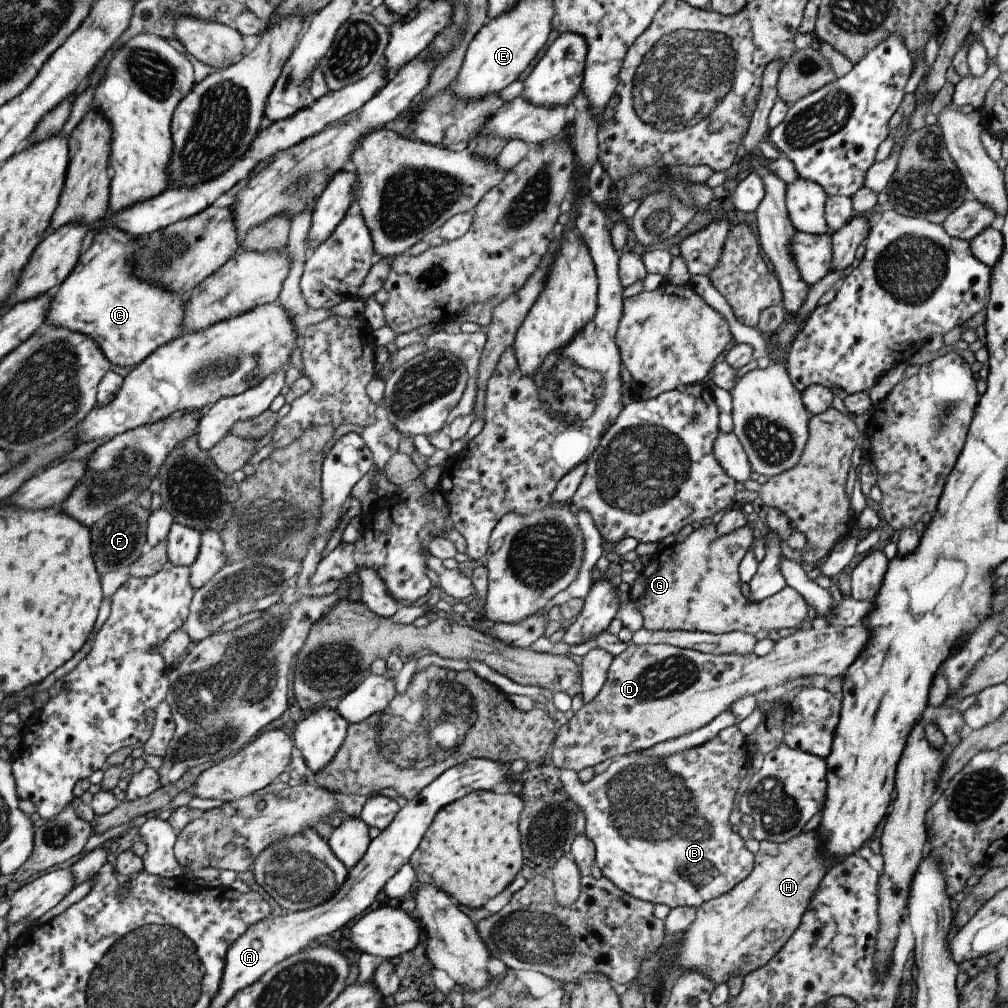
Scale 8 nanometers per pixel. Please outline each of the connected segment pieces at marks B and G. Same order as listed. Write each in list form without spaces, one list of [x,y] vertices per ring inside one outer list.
[[[735,725],[721,730],[703,746],[685,750],[685,754],[647,758],[638,751],[619,756],[607,766],[607,770],[589,781],[579,780],[573,770],[558,770],[558,778],[569,800],[583,813],[583,834],[594,846],[594,861],[602,877],[613,882],[625,894],[651,905],[697,909],[703,902],[732,890],[753,868],[753,854],[745,848],[738,834],[731,830],[729,823],[733,798],[750,760],[745,736]]]
[[[712,521],[702,522],[699,528],[679,543],[671,543],[658,549],[649,556],[648,563],[640,571],[637,578],[629,586],[628,599],[643,617],[643,629],[647,631],[698,631],[721,635],[740,631],[754,635],[759,630],[781,630],[798,627],[807,617],[808,605],[791,587],[783,587],[772,596],[760,602],[748,601],[740,592],[738,564],[743,555],[753,546],[753,531],[746,524],[737,530],[718,535]]]

